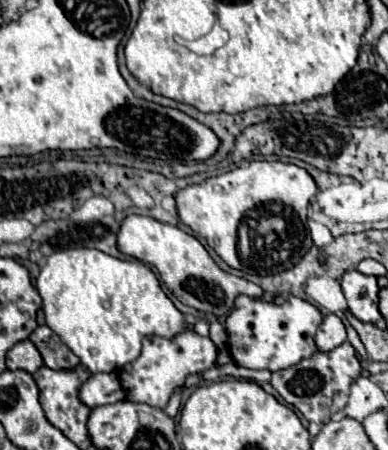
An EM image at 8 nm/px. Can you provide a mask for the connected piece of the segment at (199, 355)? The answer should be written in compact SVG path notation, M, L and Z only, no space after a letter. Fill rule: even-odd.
M184 331L174 339L164 339L158 335L144 337L142 341L142 355L122 367L118 371L122 387L128 391L128 399L136 403L146 403L164 409L172 391L176 387L184 387L184 379L192 373L200 375L202 371L210 369L216 363L218 347L210 341L210 337L200 337L194 331Z

